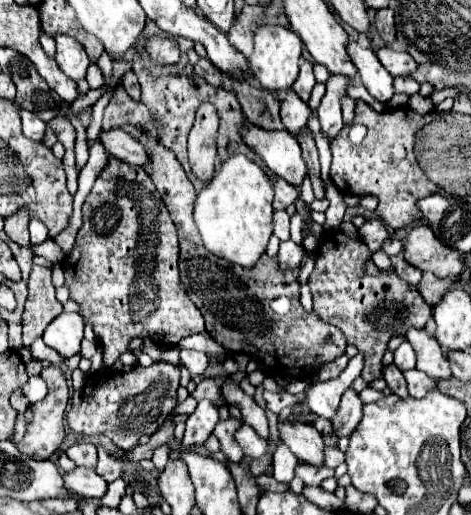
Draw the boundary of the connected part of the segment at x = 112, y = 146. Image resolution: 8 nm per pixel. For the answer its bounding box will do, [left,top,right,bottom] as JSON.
[98,128,148,166]

